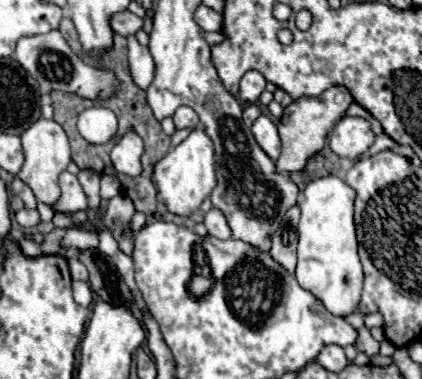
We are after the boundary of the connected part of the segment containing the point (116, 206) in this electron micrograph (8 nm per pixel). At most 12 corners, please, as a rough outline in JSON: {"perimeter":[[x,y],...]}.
{"perimeter":[[120,194],[102,210],[104,224],[132,252],[134,234],[128,228],[134,204]]}

